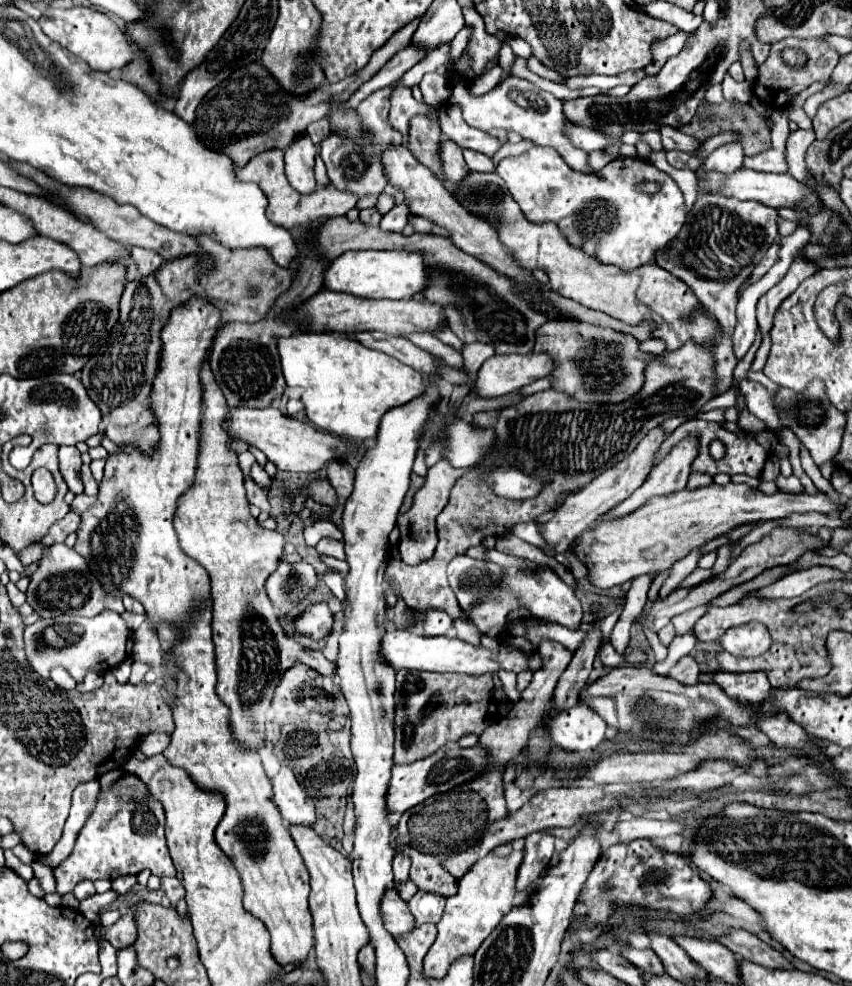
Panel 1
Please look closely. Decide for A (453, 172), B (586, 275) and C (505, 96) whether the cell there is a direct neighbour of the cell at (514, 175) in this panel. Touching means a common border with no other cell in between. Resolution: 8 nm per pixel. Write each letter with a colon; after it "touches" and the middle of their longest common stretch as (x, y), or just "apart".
A: apart
B: touches (562, 233)
C: touches (564, 160)

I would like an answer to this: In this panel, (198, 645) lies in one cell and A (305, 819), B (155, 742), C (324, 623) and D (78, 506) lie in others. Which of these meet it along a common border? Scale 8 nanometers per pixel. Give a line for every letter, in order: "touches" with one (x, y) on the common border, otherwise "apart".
A: touches (276, 804)
B: touches (169, 743)
C: apart
D: touches (90, 505)

